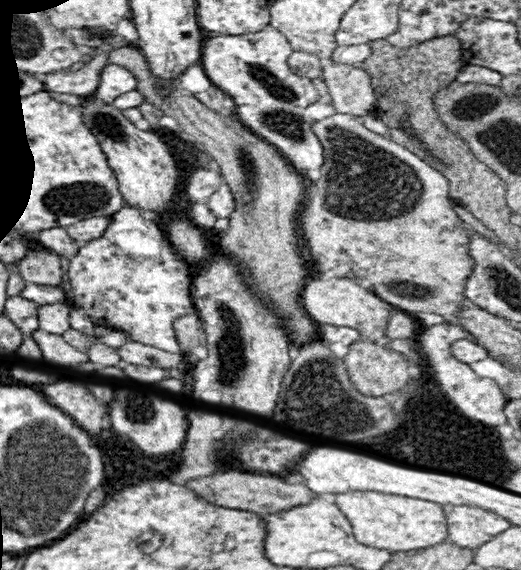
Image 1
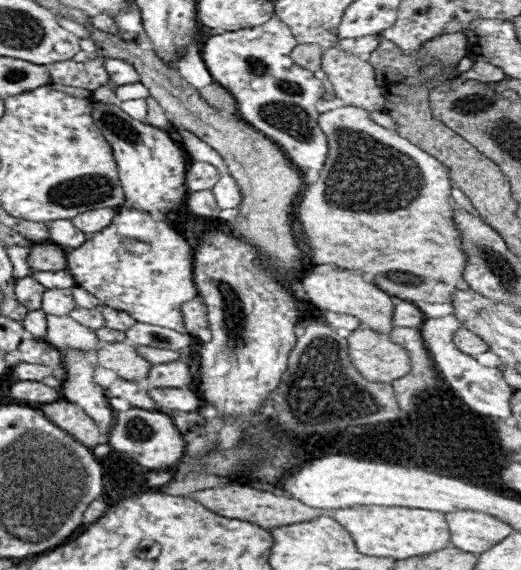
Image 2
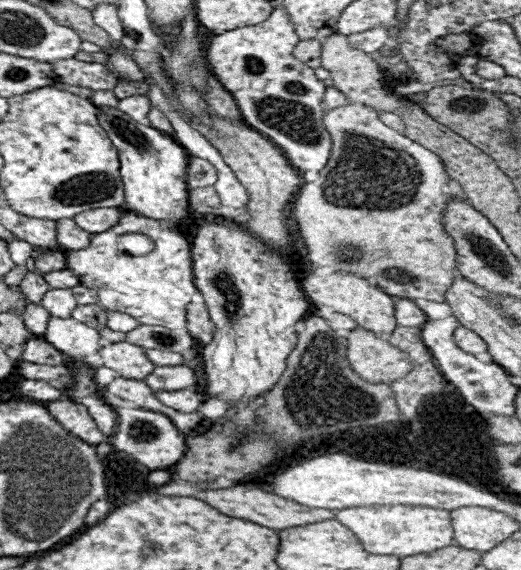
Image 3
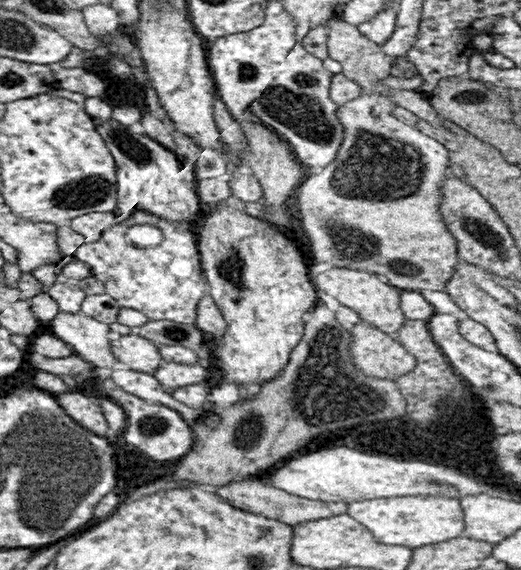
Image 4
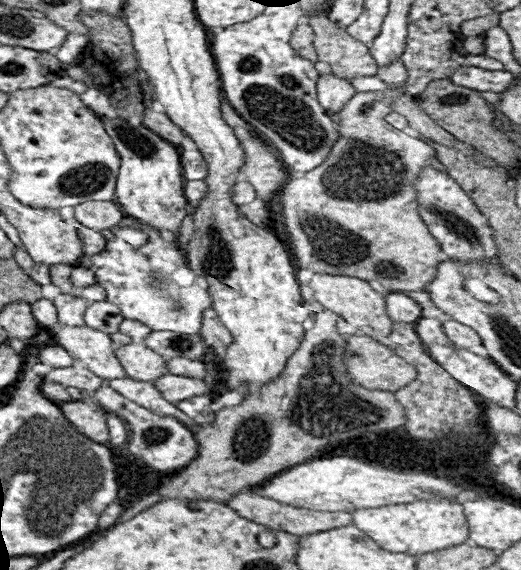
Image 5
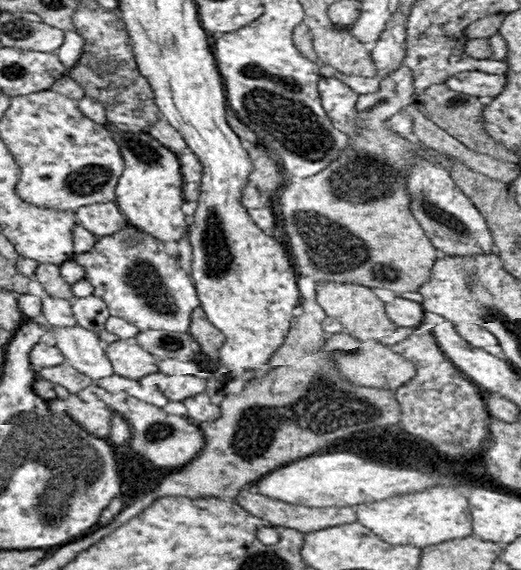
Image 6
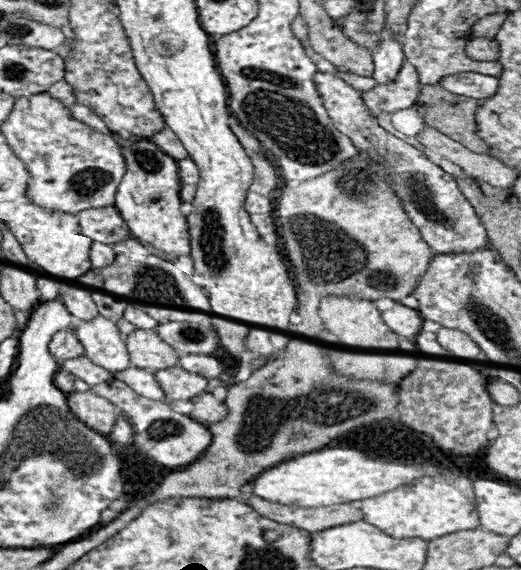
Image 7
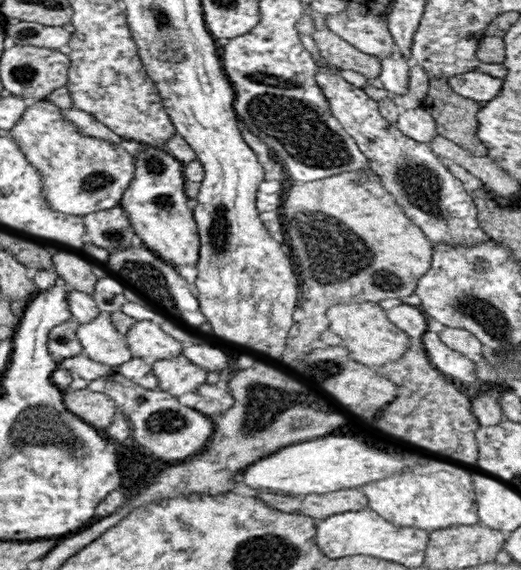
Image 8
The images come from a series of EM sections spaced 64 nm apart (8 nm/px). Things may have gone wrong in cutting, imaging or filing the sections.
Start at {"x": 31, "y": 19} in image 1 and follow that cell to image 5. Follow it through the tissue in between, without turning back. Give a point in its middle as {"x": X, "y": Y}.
{"x": 12, "y": 27}

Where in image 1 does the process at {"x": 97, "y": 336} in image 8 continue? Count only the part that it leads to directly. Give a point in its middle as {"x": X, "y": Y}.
{"x": 55, "y": 353}

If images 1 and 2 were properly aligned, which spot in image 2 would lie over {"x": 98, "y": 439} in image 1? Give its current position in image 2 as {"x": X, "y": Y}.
{"x": 94, "y": 455}

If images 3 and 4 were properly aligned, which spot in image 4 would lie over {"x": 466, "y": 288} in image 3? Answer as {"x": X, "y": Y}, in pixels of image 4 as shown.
{"x": 473, "y": 281}

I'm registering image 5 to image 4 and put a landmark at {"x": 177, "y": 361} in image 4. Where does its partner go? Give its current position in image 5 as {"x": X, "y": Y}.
{"x": 177, "y": 371}

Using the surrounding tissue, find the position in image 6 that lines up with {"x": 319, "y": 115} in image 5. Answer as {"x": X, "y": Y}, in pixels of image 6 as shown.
{"x": 319, "y": 119}

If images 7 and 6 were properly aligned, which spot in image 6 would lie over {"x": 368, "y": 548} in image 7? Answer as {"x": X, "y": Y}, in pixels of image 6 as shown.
{"x": 366, "y": 551}

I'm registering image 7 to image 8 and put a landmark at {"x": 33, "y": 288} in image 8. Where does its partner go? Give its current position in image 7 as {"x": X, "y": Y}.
{"x": 37, "y": 289}

